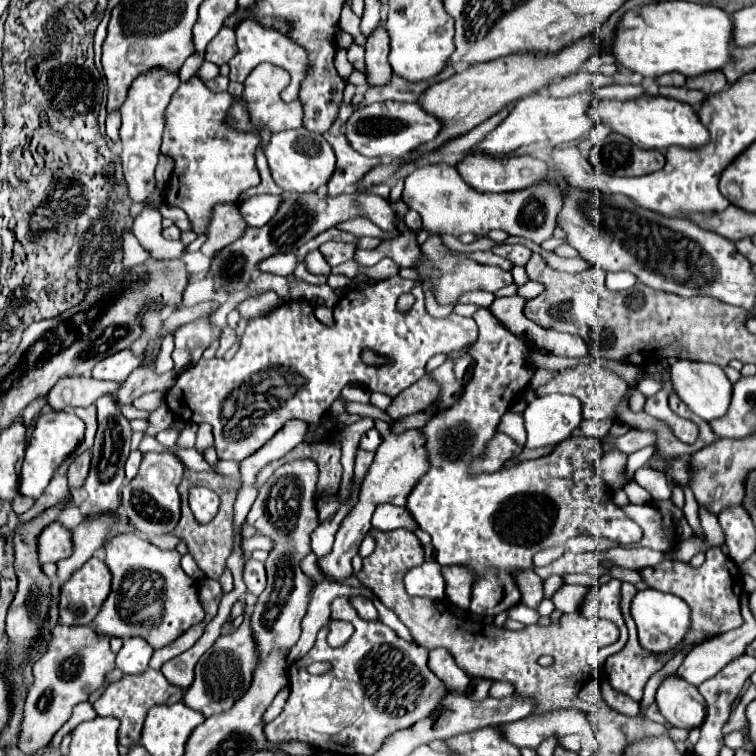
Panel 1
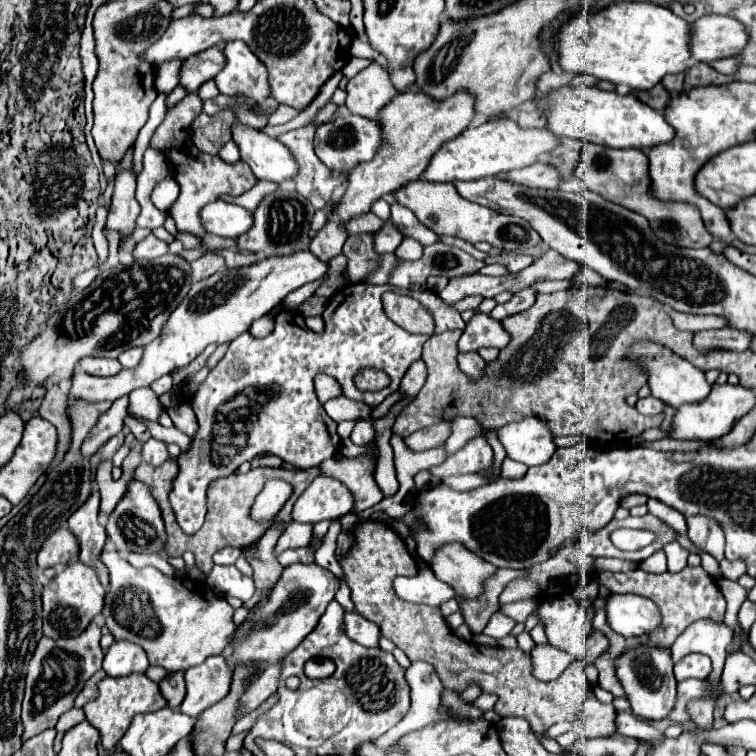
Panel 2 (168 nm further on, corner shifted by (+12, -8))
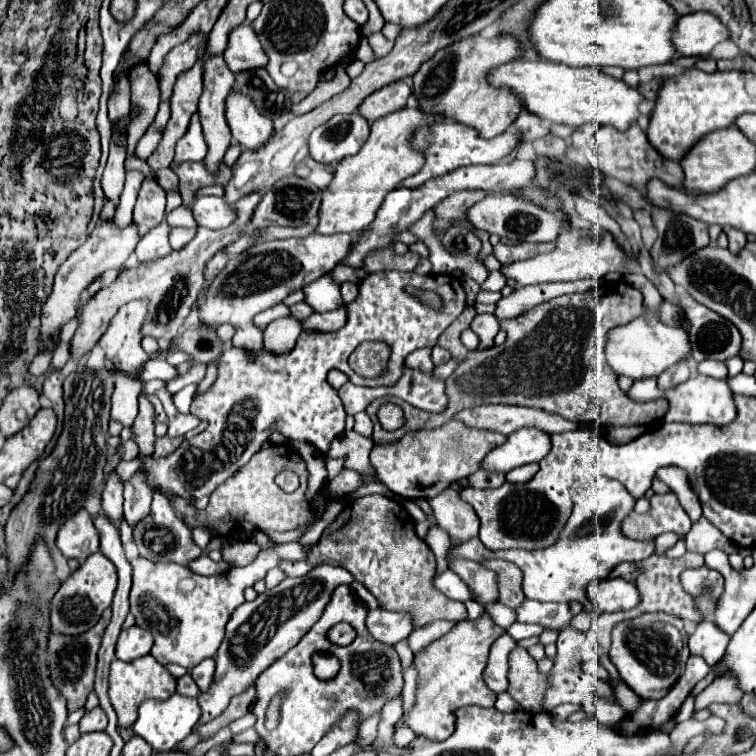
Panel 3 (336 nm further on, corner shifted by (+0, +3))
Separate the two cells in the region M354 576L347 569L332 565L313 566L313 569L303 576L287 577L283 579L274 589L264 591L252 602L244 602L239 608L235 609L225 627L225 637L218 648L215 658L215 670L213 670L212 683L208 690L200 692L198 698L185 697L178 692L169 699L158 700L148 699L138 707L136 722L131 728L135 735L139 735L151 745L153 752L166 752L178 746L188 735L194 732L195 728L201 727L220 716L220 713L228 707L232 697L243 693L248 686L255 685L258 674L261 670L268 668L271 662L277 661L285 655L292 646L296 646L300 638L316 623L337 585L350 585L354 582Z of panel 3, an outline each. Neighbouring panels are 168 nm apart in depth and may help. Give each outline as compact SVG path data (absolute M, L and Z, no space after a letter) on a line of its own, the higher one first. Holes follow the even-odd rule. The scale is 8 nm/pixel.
M327 564L313 566L302 579L287 577L274 589L264 591L254 601L244 602L235 609L226 624L225 637L216 654L212 683L208 690L198 694L201 715L196 727L220 716L232 697L243 693L248 686L255 685L261 670L296 646L300 638L314 626L326 609L333 589L337 585L350 585L354 581L352 573L342 567Z
M178 692L169 699L148 699L138 707L136 722L131 728L151 745L153 752L166 752L178 746L194 732L200 720L200 707L197 698L185 697Z

